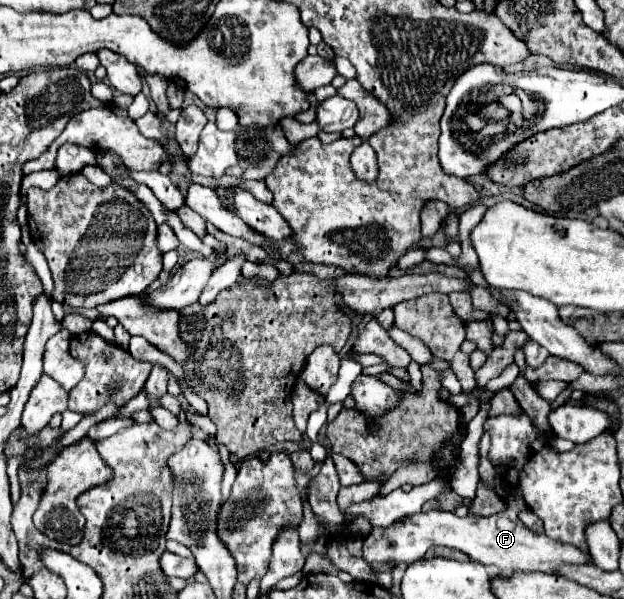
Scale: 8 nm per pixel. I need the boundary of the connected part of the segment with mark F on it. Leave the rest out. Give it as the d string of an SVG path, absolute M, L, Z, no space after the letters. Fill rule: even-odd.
M514 490L508 498L508 508L494 516L464 516L458 518L454 512L444 510L428 510L406 516L402 522L394 522L390 528L372 530L370 536L364 540L364 560L368 564L382 564L388 560L412 564L420 560L428 548L432 546L448 546L456 548L470 556L470 560L480 562L484 566L498 568L500 572L542 572L542 574L556 574L562 564L592 564L588 552L572 546L550 540L546 534L530 532L520 520L518 512L524 508L522 496Z

